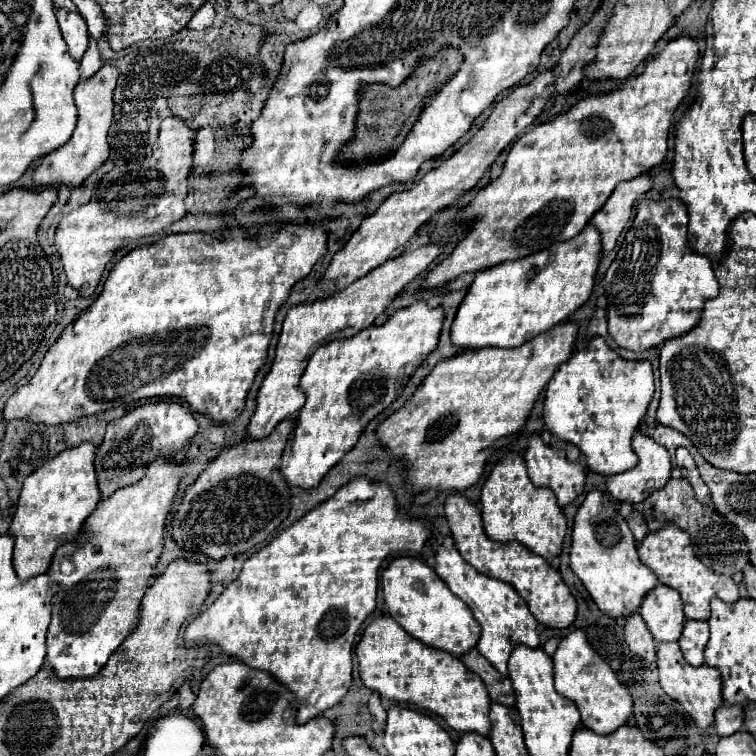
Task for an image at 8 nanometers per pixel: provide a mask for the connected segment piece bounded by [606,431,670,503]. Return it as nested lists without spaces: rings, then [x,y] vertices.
[[[640,431],[634,433],[632,447],[638,455],[636,467],[606,479],[610,495],[624,503],[644,501],[652,491],[660,489],[670,479],[670,457],[666,447]]]

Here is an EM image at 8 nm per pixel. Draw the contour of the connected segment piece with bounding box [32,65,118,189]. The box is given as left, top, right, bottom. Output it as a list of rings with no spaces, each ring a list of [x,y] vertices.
[[[102,65],[100,71],[94,77],[90,77],[88,81],[82,81],[82,83],[76,85],[74,101],[76,101],[76,107],[78,107],[78,125],[76,125],[70,141],[66,145],[62,145],[60,149],[48,153],[40,161],[40,165],[34,169],[32,177],[34,177],[36,185],[66,185],[68,189],[76,189],[94,169],[98,169],[108,159],[108,149],[110,147],[108,147],[106,137],[108,137],[110,123],[112,123],[112,109],[114,109],[114,105],[112,105],[112,91],[116,87],[116,79],[118,79],[118,69],[112,67],[112,65]]]

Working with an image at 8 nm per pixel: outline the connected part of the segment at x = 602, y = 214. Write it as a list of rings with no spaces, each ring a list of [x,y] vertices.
[[[636,177],[632,181],[624,181],[616,185],[610,199],[604,203],[604,207],[590,219],[592,227],[600,231],[602,237],[602,253],[612,251],[616,245],[616,239],[620,237],[622,229],[626,227],[630,219],[630,211],[634,201],[646,193],[652,187],[652,181],[648,177]]]

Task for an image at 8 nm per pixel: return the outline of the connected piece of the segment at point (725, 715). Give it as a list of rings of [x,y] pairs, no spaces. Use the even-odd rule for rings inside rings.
[[[722,705],[714,717],[714,729],[720,737],[742,729],[742,705]]]

